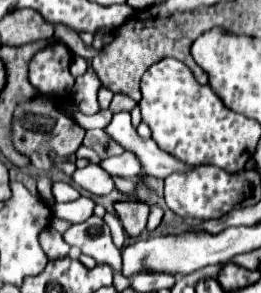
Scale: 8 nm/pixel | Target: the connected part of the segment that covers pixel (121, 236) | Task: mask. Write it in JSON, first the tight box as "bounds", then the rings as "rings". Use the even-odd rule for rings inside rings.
{"bounds":[103,212,127,249],"rings":[[[108,212],[103,217],[103,219],[104,219],[104,222],[106,223],[106,225],[108,225],[108,227],[110,229],[113,243],[116,245],[116,247],[121,249],[124,245],[127,235],[121,225],[120,220],[118,219],[118,217],[115,217],[114,215],[112,215]]]}

